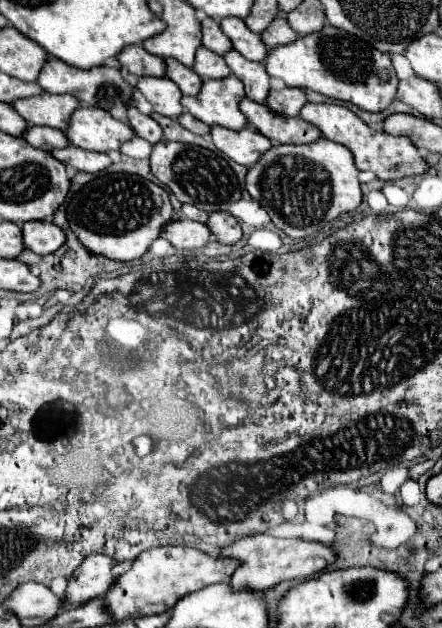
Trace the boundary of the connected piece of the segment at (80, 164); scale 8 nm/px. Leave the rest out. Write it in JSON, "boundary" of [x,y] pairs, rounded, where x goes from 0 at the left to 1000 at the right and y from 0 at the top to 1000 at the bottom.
{"boundary":[[[145,234],[145,237],[127,237],[118,240],[118,247],[140,256],[149,266],[167,269],[167,272],[195,272],[195,275],[222,275],[240,266],[249,266],[249,250],[240,244],[213,244],[213,240],[195,240],[181,234]]]}

